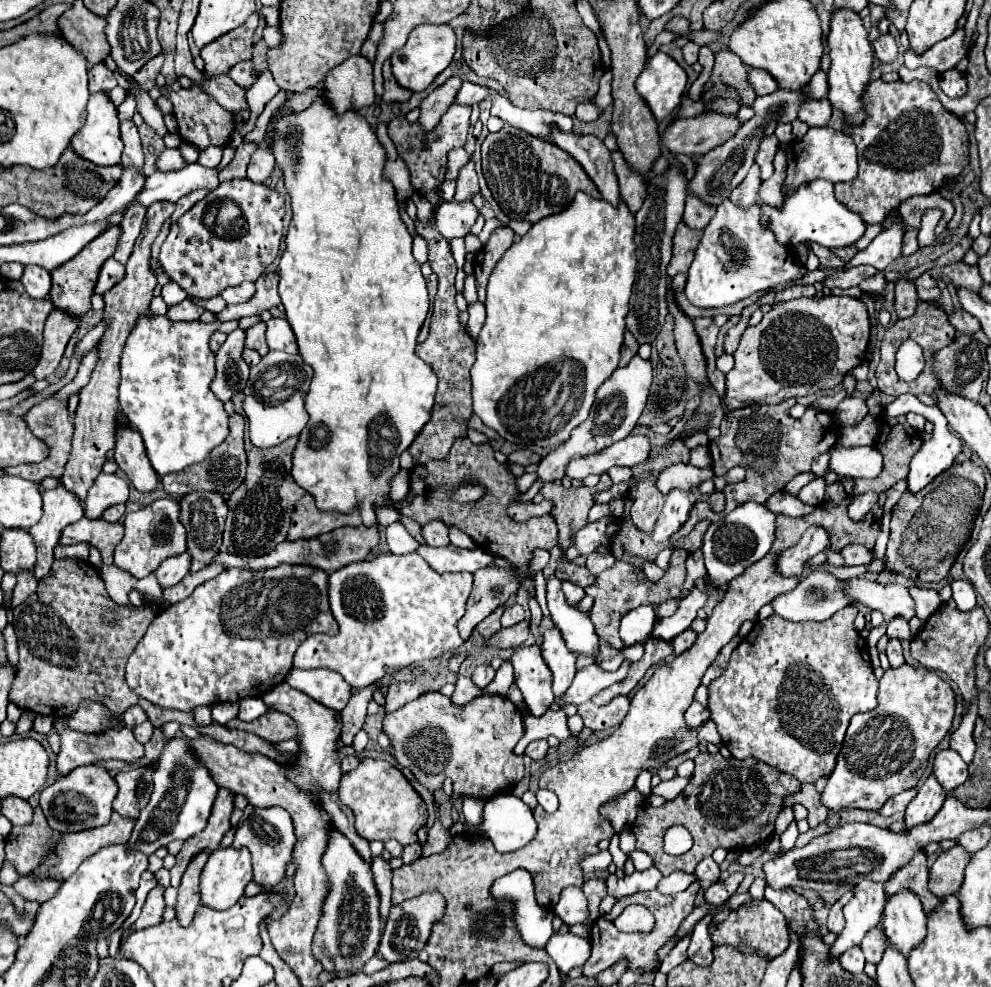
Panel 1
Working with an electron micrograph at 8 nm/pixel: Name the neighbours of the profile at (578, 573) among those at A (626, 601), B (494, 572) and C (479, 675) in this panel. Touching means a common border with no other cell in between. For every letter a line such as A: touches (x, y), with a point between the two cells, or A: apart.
A: touches (592, 583)
B: apart
C: apart

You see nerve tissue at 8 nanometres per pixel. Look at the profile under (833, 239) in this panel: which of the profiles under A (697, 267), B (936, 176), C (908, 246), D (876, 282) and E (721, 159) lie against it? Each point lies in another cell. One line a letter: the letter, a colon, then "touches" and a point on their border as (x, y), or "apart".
A: touches (771, 230)
B: touches (848, 206)
C: apart
D: apart
E: apart

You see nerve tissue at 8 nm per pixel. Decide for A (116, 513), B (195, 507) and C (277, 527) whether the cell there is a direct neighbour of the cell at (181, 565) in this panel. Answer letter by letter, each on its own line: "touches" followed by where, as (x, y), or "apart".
A: apart
B: touches (190, 560)
C: apart

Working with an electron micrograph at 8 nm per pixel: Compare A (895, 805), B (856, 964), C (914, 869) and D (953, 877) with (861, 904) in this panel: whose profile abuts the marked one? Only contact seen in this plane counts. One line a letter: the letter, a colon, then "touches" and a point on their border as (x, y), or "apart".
A: apart
B: touches (848, 949)
C: touches (883, 892)
D: apart

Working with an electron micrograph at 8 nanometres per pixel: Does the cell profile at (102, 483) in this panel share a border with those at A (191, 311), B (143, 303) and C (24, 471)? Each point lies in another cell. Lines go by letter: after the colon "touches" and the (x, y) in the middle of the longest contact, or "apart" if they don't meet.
A: apart
B: touches (90, 487)
C: apart

